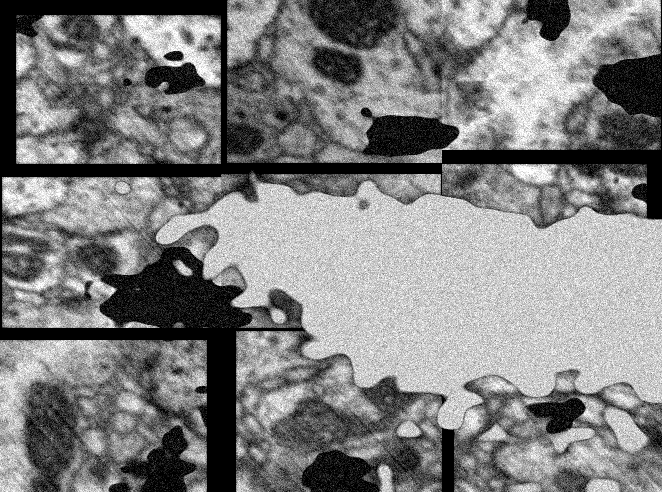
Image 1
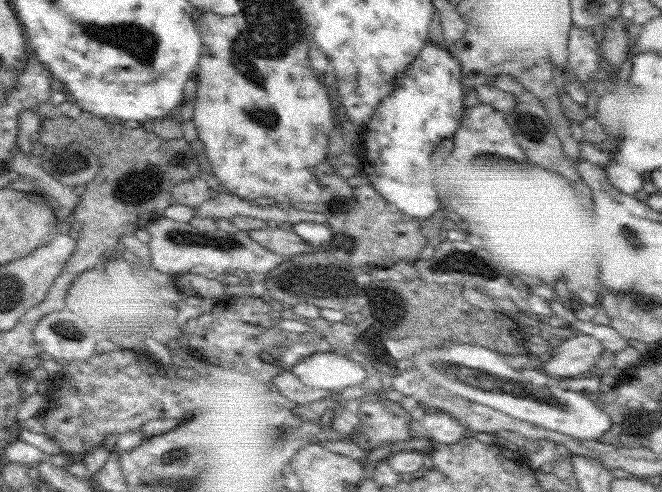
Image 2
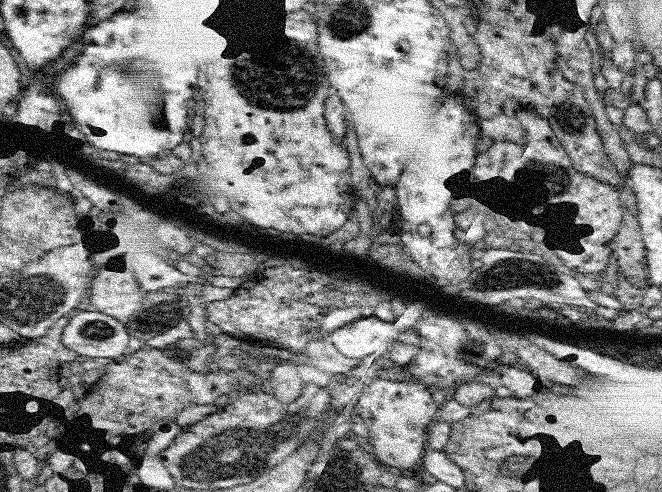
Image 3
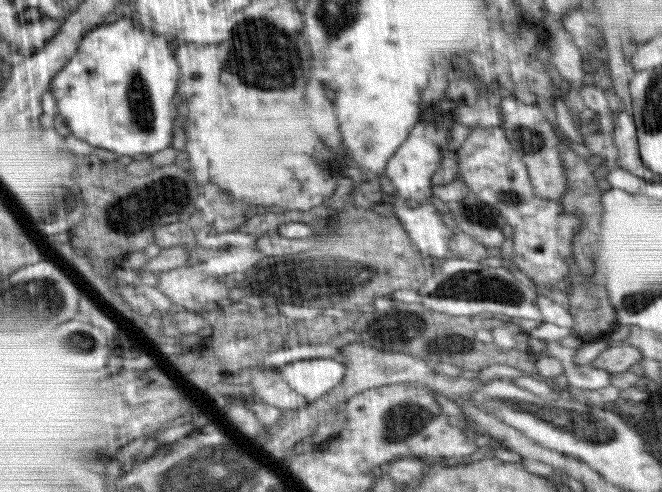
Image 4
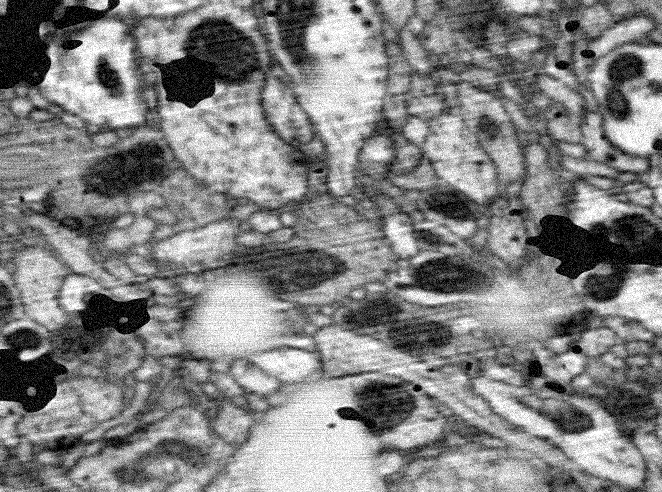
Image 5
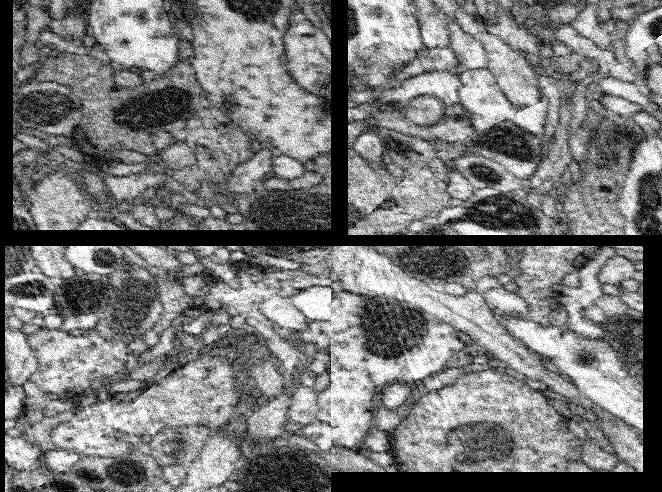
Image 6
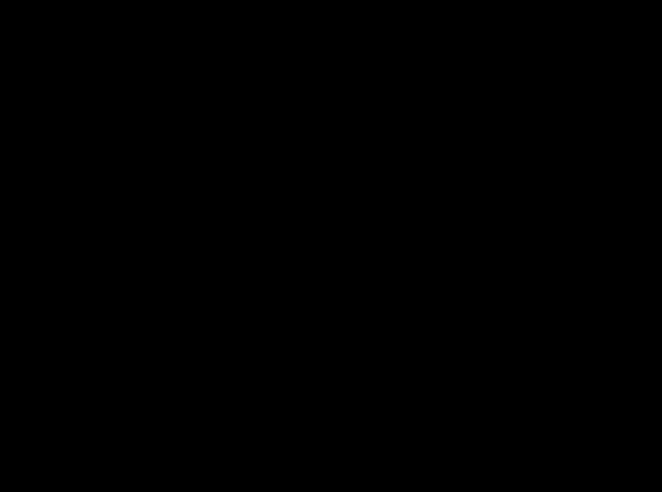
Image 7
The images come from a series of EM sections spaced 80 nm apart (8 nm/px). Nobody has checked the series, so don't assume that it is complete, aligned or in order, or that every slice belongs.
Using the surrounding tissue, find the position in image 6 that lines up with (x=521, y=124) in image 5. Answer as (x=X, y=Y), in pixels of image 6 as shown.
(x=553, y=83)

